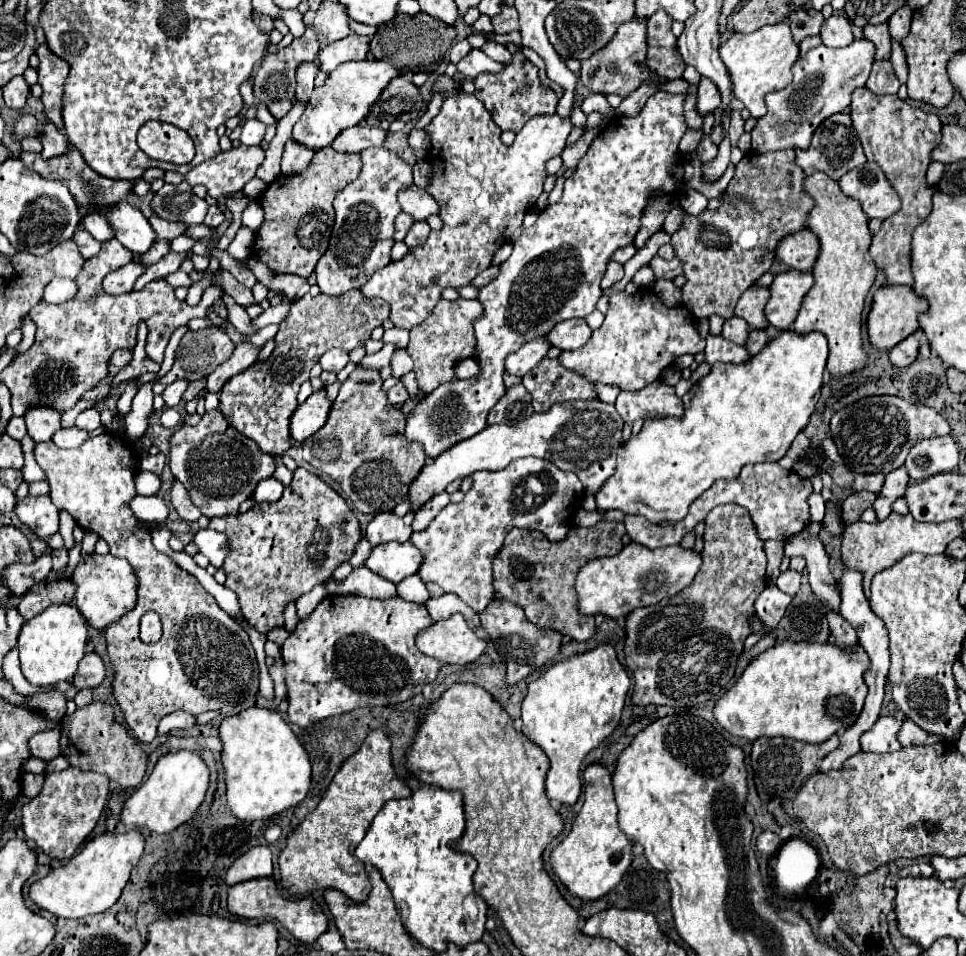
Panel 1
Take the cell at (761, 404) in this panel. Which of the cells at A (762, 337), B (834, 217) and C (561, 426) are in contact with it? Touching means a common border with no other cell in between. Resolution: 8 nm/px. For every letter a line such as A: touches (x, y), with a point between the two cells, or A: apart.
A: touches (762, 348)
B: touches (820, 333)
C: touches (604, 482)

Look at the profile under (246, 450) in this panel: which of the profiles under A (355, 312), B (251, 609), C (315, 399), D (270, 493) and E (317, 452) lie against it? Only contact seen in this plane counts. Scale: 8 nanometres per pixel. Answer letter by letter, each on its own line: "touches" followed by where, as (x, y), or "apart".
A: touches (244, 434)
B: touches (224, 515)
C: apart
D: touches (258, 484)
E: apart

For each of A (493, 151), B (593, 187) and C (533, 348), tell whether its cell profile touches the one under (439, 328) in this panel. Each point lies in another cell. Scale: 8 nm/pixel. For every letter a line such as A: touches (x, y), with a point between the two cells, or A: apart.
A: touches (427, 317)
B: touches (473, 325)
C: apart

